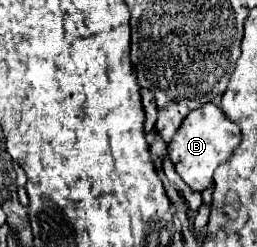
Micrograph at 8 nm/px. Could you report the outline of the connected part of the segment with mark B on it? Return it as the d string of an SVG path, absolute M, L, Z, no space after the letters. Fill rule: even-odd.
M205 104L187 114L181 128L167 144L167 152L175 164L175 170L181 176L181 180L193 192L203 192L213 184L215 168L221 166L223 162L227 162L227 158L231 158L231 154L235 152L239 142L241 142L239 126L231 124L225 118L225 114L221 112L221 108L217 108L215 104Z

